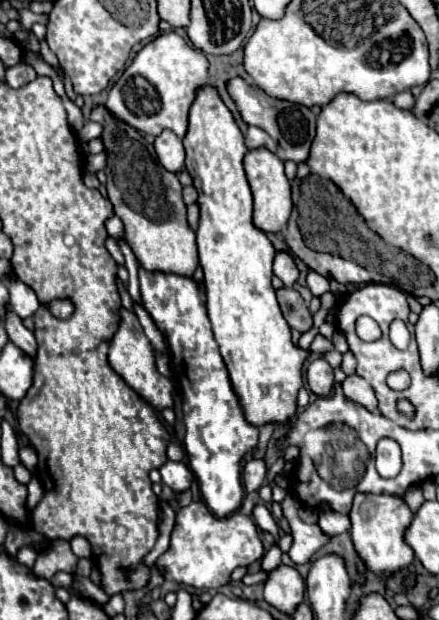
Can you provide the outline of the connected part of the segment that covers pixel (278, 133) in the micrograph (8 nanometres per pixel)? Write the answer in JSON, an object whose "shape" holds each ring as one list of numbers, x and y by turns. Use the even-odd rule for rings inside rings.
{"shape":[[243,78,229,80,227,88,229,88,229,94,235,100,243,120,249,126,263,128,279,144,279,148,283,148,283,160,293,160,293,162,301,164,309,158,311,142,315,138,315,114,309,108,305,108,301,104,279,100,279,98,271,98,261,88,247,84]]}

